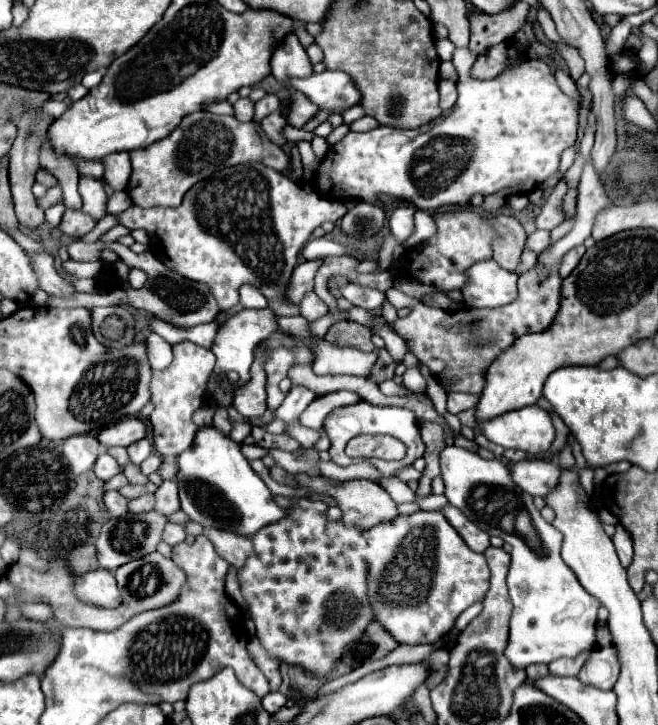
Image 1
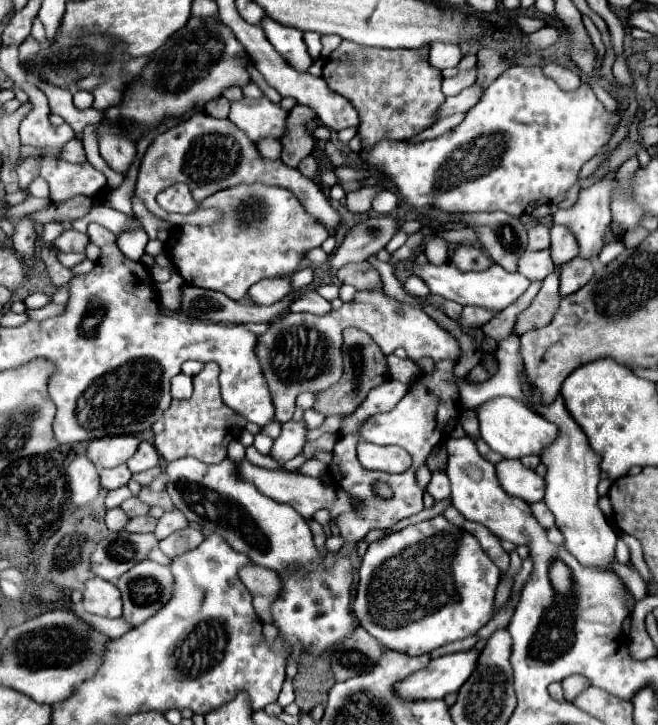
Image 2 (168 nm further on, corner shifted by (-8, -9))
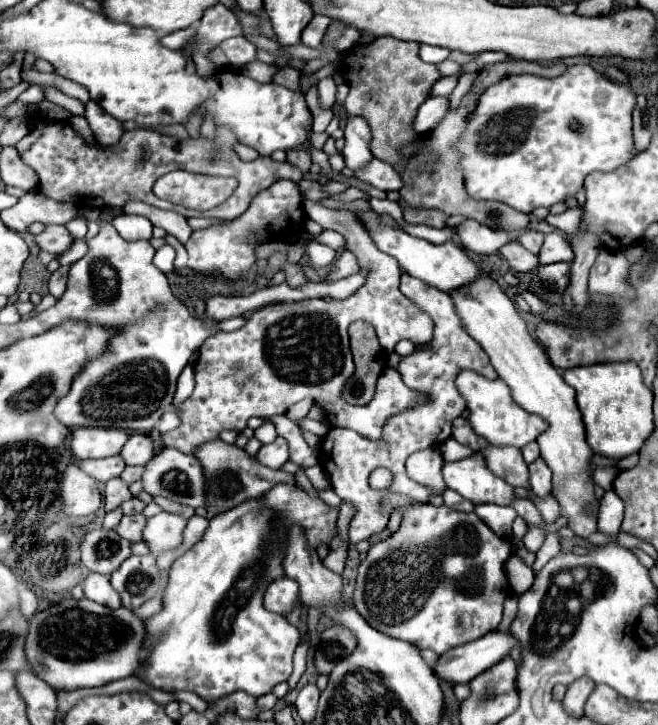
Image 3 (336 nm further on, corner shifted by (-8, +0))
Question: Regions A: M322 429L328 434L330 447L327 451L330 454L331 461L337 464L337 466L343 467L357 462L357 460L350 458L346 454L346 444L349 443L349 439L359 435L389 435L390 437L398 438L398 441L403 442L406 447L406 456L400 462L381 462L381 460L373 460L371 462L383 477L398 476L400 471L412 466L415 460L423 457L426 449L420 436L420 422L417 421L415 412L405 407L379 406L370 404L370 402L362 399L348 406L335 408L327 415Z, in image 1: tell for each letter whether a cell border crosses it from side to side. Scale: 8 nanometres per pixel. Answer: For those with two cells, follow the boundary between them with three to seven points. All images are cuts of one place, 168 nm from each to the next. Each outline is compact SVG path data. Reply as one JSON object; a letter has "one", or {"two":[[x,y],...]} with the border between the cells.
{"A":"one"}

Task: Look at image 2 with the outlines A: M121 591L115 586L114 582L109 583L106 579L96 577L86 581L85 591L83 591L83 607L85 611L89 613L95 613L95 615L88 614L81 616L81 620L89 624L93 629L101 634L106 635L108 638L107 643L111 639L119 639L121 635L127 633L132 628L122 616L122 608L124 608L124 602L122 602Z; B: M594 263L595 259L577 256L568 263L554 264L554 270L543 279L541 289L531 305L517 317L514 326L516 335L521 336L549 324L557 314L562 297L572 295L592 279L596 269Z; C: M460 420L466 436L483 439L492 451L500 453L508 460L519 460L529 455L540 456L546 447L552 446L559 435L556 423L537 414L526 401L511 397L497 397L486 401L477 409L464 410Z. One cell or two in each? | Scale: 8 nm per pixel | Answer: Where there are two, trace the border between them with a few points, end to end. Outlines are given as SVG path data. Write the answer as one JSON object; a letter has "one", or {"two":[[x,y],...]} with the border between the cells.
{"A":{"two":[[95,615],[99,614],[111,618],[122,616]]},"B":{"two":[[562,264],[559,269],[558,286],[558,292],[561,297]]},"C":{"two":[[476,409],[475,414],[479,423],[480,437]]}}

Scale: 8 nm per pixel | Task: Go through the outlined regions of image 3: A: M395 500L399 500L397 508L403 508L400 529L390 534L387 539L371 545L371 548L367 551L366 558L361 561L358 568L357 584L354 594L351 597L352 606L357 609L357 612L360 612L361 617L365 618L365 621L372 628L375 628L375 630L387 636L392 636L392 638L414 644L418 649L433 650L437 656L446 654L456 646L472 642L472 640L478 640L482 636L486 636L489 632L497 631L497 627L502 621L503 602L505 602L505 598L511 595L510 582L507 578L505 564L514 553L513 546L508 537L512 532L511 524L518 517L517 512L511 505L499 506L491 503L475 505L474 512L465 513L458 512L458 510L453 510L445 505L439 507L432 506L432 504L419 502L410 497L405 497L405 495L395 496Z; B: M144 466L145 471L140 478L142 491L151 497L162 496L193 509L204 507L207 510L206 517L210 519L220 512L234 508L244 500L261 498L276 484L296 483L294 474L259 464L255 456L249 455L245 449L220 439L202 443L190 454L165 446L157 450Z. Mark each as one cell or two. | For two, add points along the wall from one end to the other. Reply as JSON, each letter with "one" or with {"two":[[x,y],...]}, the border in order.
{"A":{"two":[[473,512],[498,534],[507,537]]},"B":{"two":[[192,453],[200,464],[204,478],[205,506]]}}

